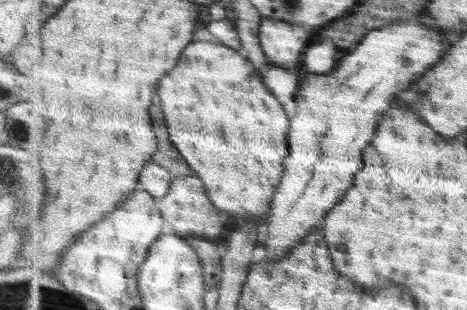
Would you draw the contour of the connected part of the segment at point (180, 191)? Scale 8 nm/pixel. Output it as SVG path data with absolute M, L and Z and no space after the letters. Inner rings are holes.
M199 176L175 180L169 195L159 200L159 202L161 208L163 208L163 218L165 218L163 234L177 234L177 236L185 237L191 241L194 239L215 240L225 232L226 226L223 224L221 212L211 202L209 192L205 188L205 182Z

